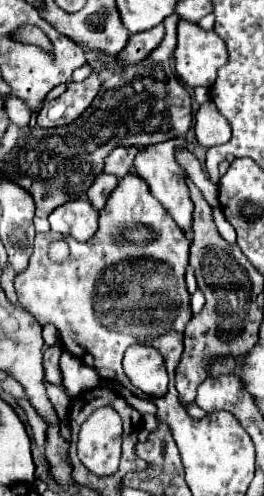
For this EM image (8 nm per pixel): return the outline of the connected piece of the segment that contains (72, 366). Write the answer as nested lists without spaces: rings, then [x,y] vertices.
[[[68,351],[62,353],[60,367],[62,367],[62,377],[64,377],[64,387],[72,393],[82,393],[100,385],[98,373],[92,367],[86,367],[86,363],[70,355]]]

